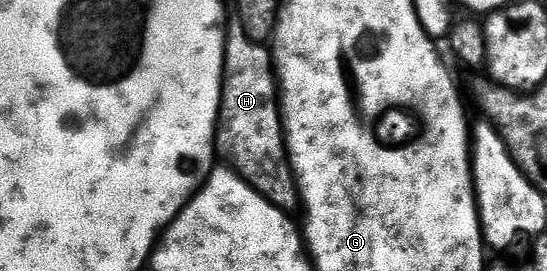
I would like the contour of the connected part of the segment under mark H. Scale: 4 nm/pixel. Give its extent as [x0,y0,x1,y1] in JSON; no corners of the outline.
[215,22,299,214]

